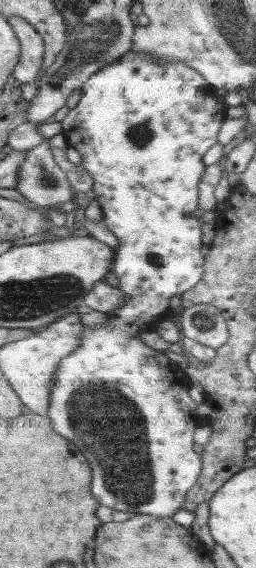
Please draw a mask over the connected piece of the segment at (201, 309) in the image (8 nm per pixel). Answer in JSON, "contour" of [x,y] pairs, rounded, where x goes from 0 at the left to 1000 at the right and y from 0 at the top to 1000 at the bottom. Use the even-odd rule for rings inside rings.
{"contour":[[[820,533],[750,537],[703,551],[699,576],[719,595],[758,597],[805,611],[852,614],[895,595],[883,565]]]}

